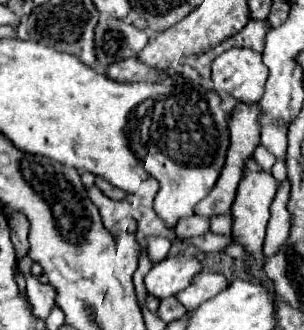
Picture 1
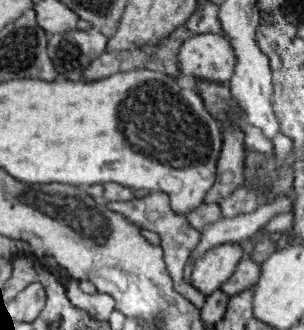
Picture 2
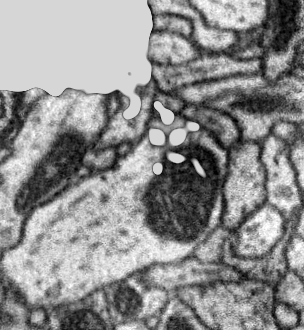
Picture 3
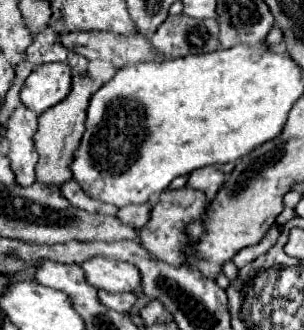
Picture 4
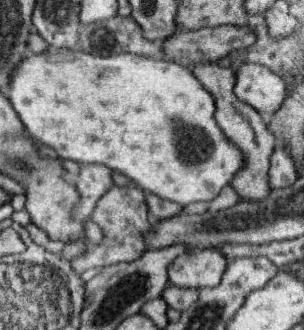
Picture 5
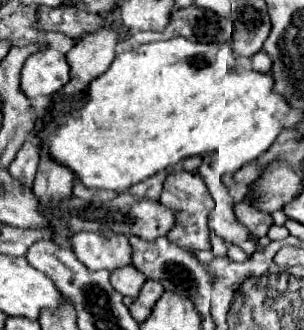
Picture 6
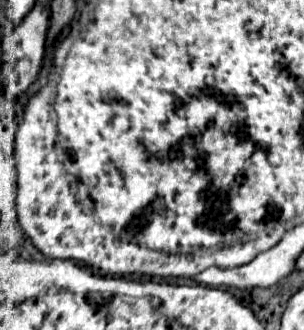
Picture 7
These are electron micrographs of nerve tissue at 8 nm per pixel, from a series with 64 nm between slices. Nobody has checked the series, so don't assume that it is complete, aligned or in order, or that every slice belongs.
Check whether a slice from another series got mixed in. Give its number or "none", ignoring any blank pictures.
7

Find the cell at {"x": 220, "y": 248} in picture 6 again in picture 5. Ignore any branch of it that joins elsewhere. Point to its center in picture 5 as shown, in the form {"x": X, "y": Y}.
{"x": 93, "y": 233}

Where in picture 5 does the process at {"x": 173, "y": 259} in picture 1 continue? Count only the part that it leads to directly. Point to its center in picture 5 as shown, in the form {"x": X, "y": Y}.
{"x": 200, "y": 267}

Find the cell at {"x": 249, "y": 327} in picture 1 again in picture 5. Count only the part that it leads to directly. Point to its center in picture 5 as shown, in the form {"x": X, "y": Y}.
{"x": 272, "y": 312}

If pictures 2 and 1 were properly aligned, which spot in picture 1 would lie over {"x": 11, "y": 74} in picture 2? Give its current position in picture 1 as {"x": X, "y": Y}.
{"x": 48, "y": 42}

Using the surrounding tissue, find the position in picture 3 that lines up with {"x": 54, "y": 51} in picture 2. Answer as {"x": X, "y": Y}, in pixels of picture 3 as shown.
{"x": 118, "y": 312}

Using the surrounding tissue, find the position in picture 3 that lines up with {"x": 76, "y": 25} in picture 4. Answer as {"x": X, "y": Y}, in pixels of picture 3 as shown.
{"x": 244, "y": 294}

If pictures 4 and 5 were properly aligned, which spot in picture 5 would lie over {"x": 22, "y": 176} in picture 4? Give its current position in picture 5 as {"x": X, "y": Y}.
{"x": 281, "y": 176}

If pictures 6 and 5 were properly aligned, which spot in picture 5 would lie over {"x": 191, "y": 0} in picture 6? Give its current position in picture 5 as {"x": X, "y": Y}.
{"x": 113, "y": 14}

